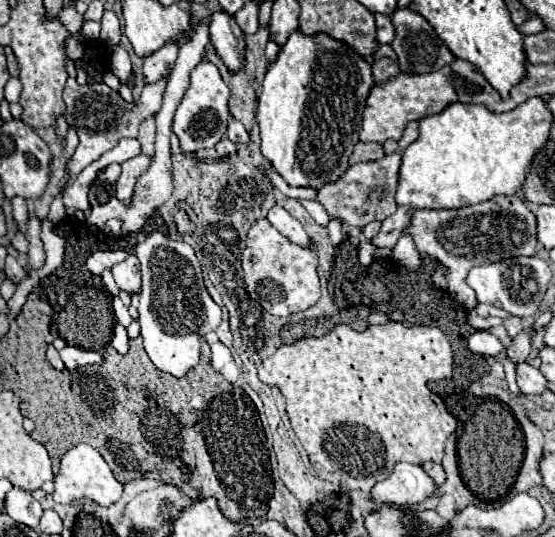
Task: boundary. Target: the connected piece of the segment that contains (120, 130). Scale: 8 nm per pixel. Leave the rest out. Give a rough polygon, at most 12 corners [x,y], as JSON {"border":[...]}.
{"border":[[168,79],[120,101],[106,83],[64,87],[66,123],[80,143],[48,219],[66,219],[64,189],[124,137],[138,137]]}

